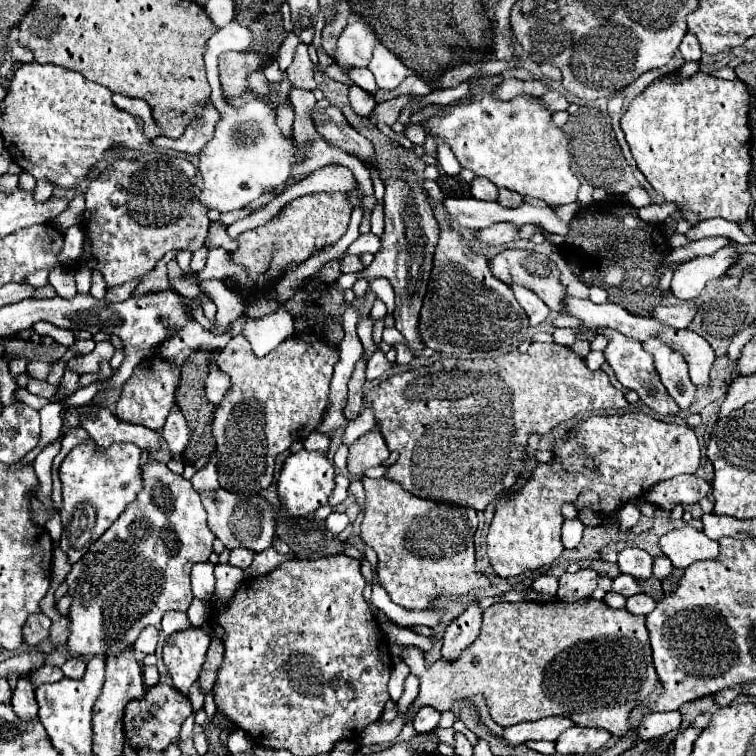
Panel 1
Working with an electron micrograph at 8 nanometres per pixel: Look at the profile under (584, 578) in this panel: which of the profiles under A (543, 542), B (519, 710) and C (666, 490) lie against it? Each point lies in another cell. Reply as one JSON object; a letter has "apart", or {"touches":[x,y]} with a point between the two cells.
{"A":"apart","B":{"touches":[572,602]},"C":"apart"}

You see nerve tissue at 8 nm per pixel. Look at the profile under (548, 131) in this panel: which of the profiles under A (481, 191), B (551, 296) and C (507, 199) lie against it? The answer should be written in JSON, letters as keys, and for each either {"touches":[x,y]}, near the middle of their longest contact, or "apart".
{"A":{"touches":[488,180]},"B":"apart","C":{"touches":[511,190]}}

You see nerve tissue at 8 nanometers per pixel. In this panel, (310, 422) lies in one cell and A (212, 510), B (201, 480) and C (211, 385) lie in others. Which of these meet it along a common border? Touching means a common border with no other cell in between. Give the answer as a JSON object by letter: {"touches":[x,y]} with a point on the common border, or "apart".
{"A":{"touches":[237,494]},"B":{"touches":[216,472]},"C":{"touches":[230,380]}}

